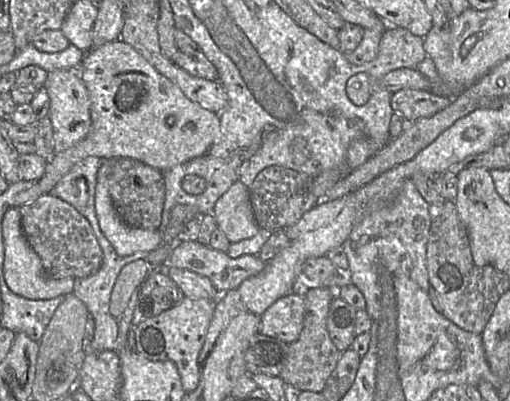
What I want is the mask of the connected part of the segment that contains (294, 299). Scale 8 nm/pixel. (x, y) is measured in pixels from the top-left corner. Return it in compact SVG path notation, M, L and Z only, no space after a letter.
M291 293L283 296L262 314L259 333L289 344L300 336L305 313L304 293Z

